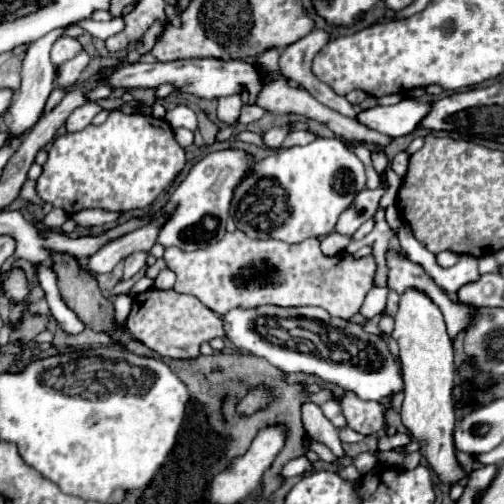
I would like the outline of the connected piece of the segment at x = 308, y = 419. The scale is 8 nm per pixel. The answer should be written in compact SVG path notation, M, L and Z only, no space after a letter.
M315 403L303 405L303 427L313 441L327 445L335 453L335 457L345 457L337 429L329 423L329 419L321 413L321 409Z

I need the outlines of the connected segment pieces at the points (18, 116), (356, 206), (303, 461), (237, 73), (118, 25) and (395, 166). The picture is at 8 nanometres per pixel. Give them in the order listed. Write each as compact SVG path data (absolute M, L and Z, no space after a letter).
M63 29L51 31L49 35L31 43L29 49L27 49L27 55L23 59L23 69L21 69L21 89L17 91L17 95L13 99L13 105L9 109L9 125L7 125L9 139L25 135L39 121L39 117L43 113L45 101L47 101L47 97L53 89L53 79L55 79L55 67L49 59L49 51L51 51L51 45L57 41L57 37L61 37L61 33L63 33Z
M363 189L357 199L341 213L341 219L337 221L335 231L341 235L353 235L367 219L371 219L379 207L379 199L383 197L383 189Z
M297 457L293 461L289 461L285 467L283 467L283 475L285 477L295 477L295 475L303 475L311 471L311 461L307 457Z
M177 59L177 61L169 61L169 63L133 63L133 65L121 65L117 67L107 81L113 87L159 87L163 83L173 83L177 85L181 91L185 93L193 93L197 97L205 97L205 99L219 99L225 95L233 95L233 93L241 93L241 87L247 87L247 91L251 93L251 103L255 101L259 89L261 89L261 79L259 73L255 69L253 63L245 63L245 61L221 61L221 59Z
M122 17L113 18L109 21L94 21L94 20L85 20L76 23L80 27L83 27L85 31L91 34L94 38L100 40L107 40L109 37L121 32L125 23Z
M403 151L403 153L399 153L399 155L395 155L393 157L393 161L391 161L391 169L397 173L397 175L405 175L405 171L407 171L407 165L409 165L409 155Z

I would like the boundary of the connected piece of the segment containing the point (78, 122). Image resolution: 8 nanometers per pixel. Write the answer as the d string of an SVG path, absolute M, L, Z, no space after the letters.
M87 101L83 107L75 109L75 111L69 115L69 119L65 121L67 133L75 133L75 131L85 129L85 127L91 123L91 119L93 119L101 109L103 109L103 107L99 107L99 105L93 103L93 101Z

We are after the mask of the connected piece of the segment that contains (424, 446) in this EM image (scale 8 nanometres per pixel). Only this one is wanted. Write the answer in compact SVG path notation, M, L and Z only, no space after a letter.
M417 289L401 293L399 309L395 313L395 329L391 333L399 343L399 357L403 363L405 399L401 407L403 425L409 429L413 439L419 443L419 453L427 459L431 471L437 473L439 481L455 485L465 477L465 469L459 465L453 447L453 427L455 427L455 365L453 365L453 345L445 331L445 321L441 309Z

